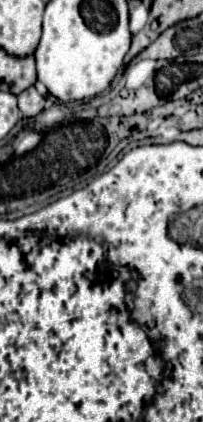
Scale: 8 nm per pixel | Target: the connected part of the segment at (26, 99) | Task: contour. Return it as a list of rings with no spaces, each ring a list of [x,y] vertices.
[[[32,85],[24,93],[18,95],[18,107],[24,117],[34,117],[44,109],[44,95],[38,93],[38,89]]]

